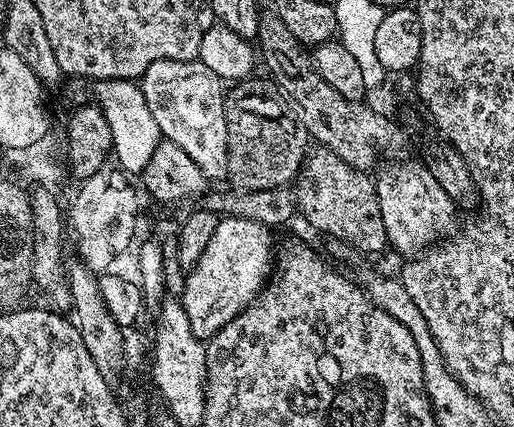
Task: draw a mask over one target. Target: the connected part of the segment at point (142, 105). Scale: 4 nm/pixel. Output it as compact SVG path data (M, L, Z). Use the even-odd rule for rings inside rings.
M136 80L132 81L99 81L92 86L95 104L107 115L107 123L111 123L111 139L113 140L112 156L117 157L116 164L126 174L140 175L151 163L151 155L155 155L155 147L163 140L159 125L147 107L143 91Z

